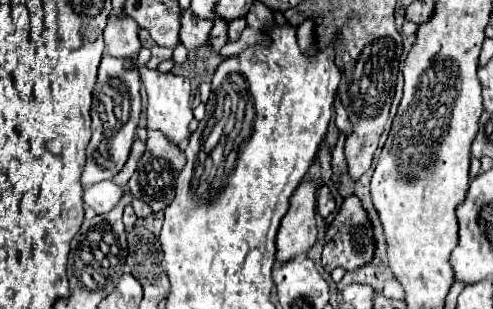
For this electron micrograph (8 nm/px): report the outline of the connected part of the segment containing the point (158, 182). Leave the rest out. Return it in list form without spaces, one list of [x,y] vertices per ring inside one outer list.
[[[148,130],[148,140],[146,140],[146,152],[144,152],[144,158],[146,158],[146,168],[138,168],[128,186],[130,186],[130,192],[134,198],[140,198],[144,200],[152,212],[162,212],[174,198],[174,190],[176,190],[176,178],[178,174],[182,172],[184,164],[186,164],[186,158],[182,154],[182,150],[174,144],[170,144],[158,130]]]

